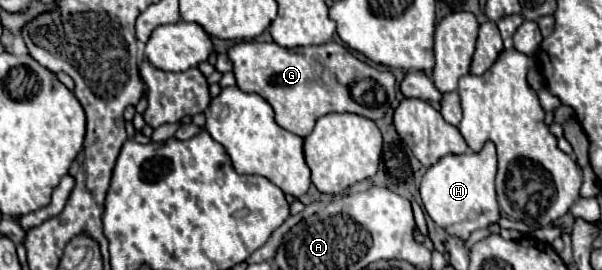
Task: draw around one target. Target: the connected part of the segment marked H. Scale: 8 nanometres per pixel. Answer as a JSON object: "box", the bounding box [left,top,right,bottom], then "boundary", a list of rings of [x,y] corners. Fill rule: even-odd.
{"box":[420,142,526,240],"boundary":[[[488,142],[482,152],[466,152],[462,156],[444,156],[438,164],[426,170],[420,196],[428,216],[446,230],[448,236],[456,236],[460,240],[468,240],[474,230],[484,230],[490,224],[498,224],[500,228],[526,232],[526,224],[508,220],[500,214],[500,206],[496,200],[496,148]]]}

